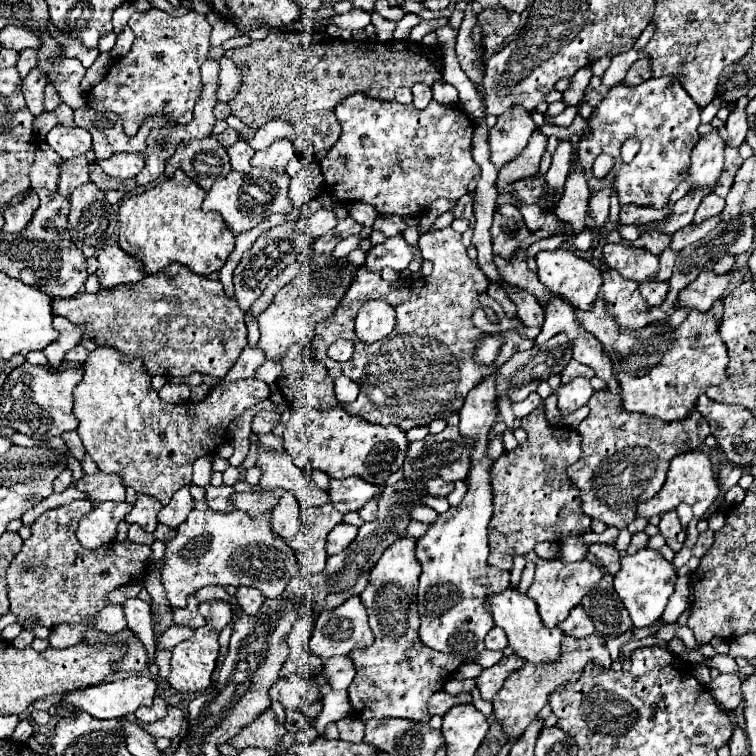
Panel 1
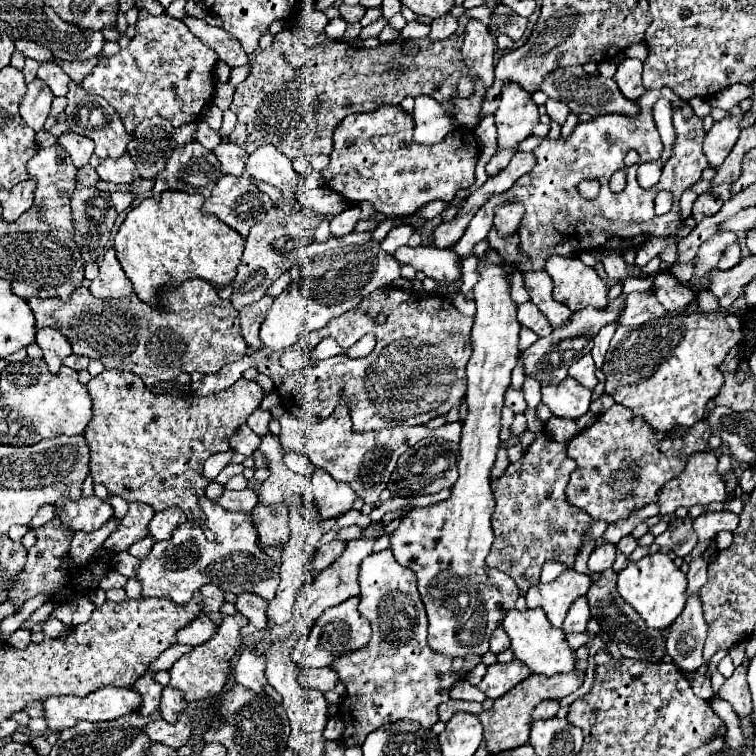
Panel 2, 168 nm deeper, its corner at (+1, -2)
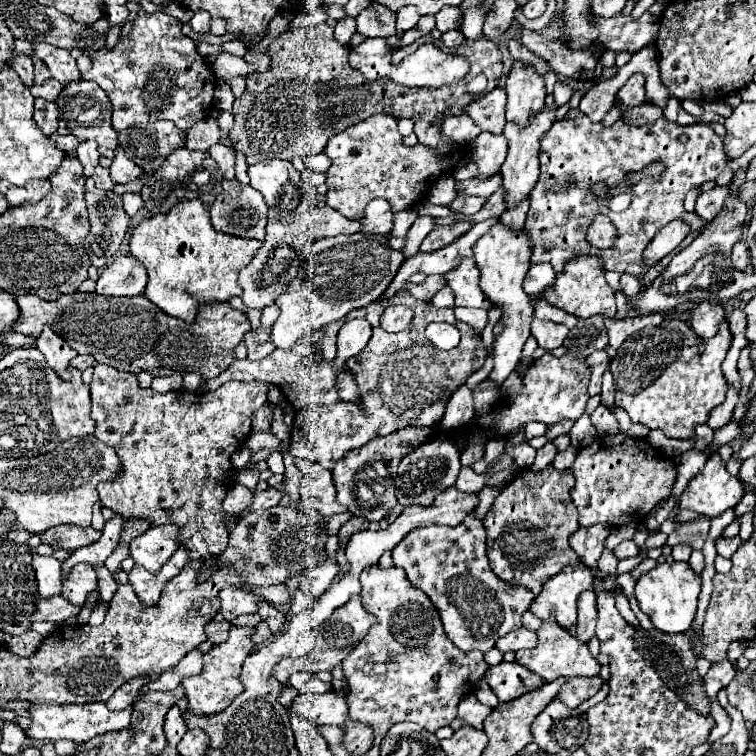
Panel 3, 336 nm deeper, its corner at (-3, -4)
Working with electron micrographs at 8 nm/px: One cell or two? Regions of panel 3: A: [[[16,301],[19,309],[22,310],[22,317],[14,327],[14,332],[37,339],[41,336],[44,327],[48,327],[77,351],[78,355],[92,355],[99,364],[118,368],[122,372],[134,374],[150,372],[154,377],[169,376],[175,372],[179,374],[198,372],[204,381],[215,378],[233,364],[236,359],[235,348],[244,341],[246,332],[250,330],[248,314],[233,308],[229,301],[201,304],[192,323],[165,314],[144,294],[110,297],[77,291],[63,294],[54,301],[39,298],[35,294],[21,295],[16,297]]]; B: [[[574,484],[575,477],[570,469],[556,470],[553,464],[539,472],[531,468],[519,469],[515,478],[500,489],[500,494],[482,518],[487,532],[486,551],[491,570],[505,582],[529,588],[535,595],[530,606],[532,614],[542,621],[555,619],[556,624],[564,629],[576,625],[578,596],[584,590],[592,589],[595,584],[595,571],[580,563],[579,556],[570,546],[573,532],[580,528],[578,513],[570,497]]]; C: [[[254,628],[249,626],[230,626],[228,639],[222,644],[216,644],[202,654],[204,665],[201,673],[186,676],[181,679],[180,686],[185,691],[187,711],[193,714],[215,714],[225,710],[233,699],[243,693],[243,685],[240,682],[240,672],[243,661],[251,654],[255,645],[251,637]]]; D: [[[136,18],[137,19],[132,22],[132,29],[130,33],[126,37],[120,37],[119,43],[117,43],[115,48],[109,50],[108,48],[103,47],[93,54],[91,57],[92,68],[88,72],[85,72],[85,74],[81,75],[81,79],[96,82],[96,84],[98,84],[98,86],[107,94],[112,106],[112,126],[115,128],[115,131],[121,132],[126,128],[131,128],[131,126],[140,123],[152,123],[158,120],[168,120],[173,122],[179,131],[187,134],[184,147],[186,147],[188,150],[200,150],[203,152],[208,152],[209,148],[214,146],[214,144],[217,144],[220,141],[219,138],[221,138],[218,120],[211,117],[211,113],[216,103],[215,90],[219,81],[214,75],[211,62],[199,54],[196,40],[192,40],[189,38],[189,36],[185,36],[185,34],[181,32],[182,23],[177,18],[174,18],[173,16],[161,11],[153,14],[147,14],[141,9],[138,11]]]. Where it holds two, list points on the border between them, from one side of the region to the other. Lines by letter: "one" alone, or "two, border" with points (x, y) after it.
A: one
B: two, border (580, 563), (567, 566), (549, 577), (541, 585), (536, 595)
C: one
D: two, border (210, 116), (200, 119), (186, 133)

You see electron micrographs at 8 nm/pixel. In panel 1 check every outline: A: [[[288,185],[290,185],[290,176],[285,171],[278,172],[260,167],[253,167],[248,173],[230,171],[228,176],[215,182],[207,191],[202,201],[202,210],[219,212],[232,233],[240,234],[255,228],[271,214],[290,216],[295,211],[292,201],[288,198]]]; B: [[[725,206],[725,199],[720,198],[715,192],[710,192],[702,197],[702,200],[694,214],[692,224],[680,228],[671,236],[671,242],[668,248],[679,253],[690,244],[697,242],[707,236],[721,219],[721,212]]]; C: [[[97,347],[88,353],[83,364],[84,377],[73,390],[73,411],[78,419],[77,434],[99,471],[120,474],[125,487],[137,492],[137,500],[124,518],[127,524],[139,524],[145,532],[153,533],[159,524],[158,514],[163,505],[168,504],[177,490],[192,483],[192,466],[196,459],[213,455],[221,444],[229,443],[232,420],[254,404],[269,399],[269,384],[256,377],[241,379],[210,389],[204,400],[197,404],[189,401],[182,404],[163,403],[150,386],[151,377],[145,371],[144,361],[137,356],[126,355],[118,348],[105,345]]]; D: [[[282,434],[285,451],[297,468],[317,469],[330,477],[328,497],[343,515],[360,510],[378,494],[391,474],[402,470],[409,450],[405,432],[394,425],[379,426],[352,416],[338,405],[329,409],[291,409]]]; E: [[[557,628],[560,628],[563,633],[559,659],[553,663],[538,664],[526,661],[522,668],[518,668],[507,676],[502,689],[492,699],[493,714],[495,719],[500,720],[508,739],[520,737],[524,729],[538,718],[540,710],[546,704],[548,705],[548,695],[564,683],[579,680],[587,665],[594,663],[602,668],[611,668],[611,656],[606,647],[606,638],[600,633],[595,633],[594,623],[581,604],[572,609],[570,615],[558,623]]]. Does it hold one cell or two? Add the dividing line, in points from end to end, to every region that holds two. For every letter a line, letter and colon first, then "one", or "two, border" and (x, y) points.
A: one
B: two, border (720, 215), (715, 215), (699, 224), (693, 223)
C: two, border (137, 493), (147, 493), (155, 497), (162, 505)
D: two, border (330, 479), (357, 475), (368, 482), (380, 485)
E: two, border (595, 633), (584, 637), (563, 634)

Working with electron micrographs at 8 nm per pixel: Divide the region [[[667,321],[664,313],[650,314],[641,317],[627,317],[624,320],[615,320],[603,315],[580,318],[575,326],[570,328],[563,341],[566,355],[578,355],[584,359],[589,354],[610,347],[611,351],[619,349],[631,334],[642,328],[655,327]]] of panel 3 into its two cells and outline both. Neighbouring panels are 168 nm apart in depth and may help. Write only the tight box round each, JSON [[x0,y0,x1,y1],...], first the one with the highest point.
[[604,313,667,351],[563,315,609,359]]

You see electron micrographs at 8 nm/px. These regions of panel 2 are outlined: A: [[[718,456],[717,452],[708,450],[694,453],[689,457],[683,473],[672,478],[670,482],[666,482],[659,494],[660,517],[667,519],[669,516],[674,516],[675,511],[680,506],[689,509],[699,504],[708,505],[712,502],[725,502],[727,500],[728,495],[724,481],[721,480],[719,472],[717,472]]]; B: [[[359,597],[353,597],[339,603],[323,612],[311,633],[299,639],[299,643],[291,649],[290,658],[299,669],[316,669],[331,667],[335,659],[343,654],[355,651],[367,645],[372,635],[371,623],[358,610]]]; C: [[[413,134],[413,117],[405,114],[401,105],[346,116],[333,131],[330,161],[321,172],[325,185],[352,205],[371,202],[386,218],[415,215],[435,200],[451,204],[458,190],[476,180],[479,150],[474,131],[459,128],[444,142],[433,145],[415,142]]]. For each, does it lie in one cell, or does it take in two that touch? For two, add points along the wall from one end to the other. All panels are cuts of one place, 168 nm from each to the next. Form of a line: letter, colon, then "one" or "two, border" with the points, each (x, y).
A: one
B: one
C: one

